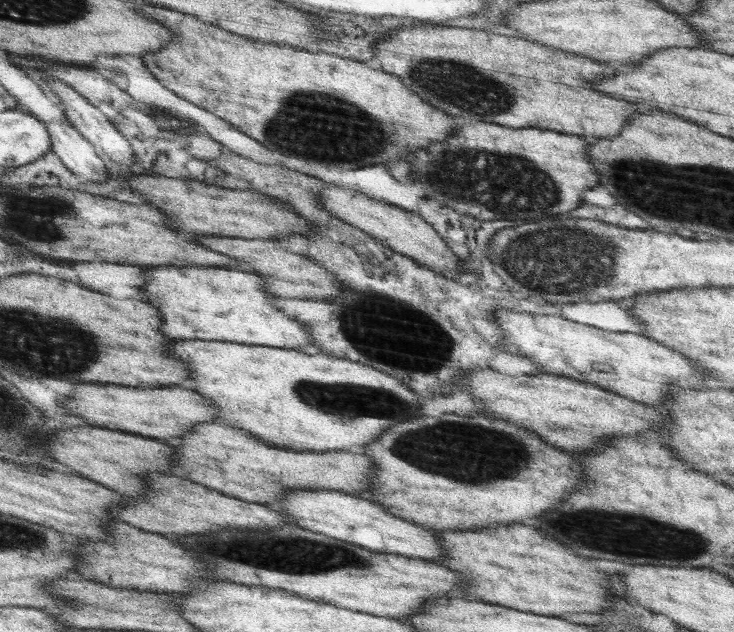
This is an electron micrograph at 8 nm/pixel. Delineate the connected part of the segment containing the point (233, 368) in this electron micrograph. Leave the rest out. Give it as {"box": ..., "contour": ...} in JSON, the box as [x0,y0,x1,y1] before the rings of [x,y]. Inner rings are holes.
{"box":[172,340,423,451],"contour":[[[178,340],[174,342],[172,354],[182,356],[182,362],[194,370],[192,378],[183,385],[188,384],[188,388],[214,400],[224,422],[260,436],[258,439],[266,444],[284,449],[344,451],[344,448],[370,444],[378,440],[386,428],[423,415],[416,392],[405,381],[346,358],[325,353],[308,356],[296,349],[206,340]]]}

